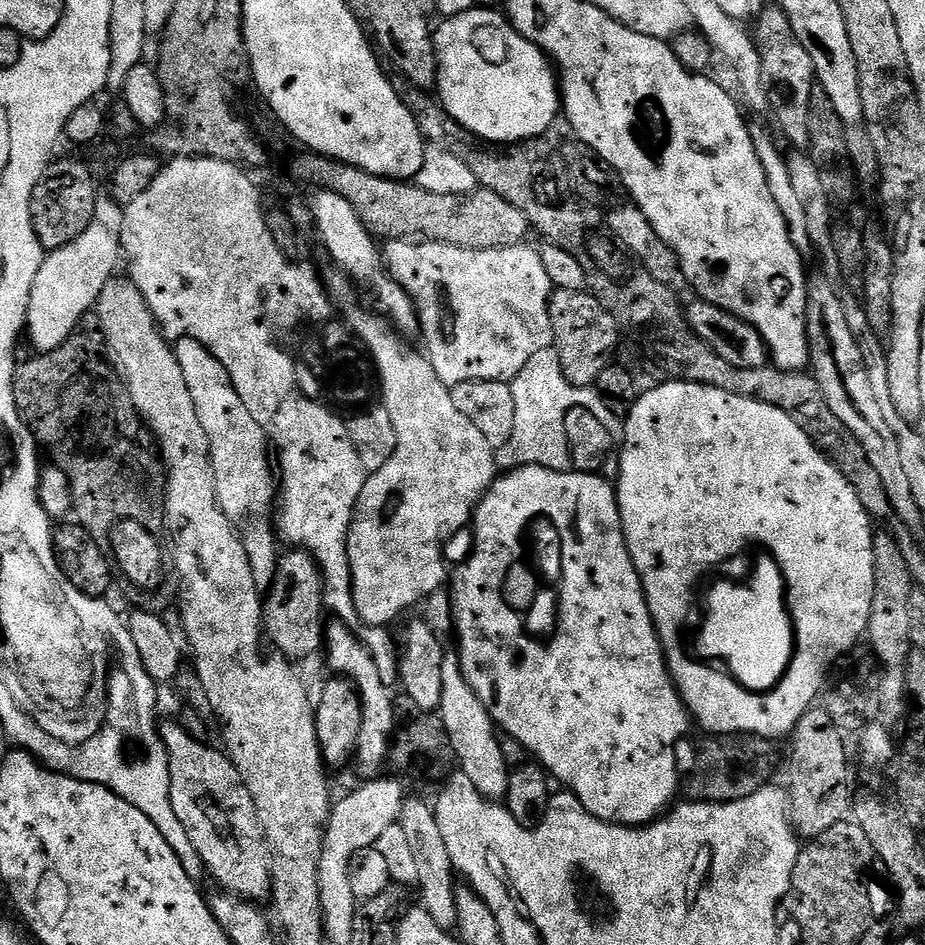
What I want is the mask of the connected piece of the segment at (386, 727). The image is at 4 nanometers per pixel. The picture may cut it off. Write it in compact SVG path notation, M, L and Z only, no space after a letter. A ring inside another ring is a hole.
M332 622L332 625L327 625L326 628L326 652L328 648L328 664L333 668L337 677L343 678L351 682L356 693L360 696L360 705L364 711L364 721L362 722L362 730L358 734L358 742L354 753L354 765L361 772L361 777L376 778L381 775L380 772L384 768L384 763L389 763L390 760L390 745L394 739L394 733L398 728L398 720L396 724L396 708L392 705L393 689L390 689L382 682L382 674L378 674L378 666L374 662L374 658L370 654L370 650L366 650L366 646L359 638L359 635L354 631L351 632L349 625L344 622Z

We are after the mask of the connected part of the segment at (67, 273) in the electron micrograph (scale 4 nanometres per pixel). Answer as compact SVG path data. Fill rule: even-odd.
M97 199L90 226L86 226L74 242L66 242L66 246L53 248L45 255L38 278L34 278L34 286L30 290L26 325L26 336L32 339L37 353L49 352L64 344L79 329L76 327L84 312L91 313L95 309L102 286L117 275L119 268L116 267L122 264L120 235L123 217L123 207L115 200Z

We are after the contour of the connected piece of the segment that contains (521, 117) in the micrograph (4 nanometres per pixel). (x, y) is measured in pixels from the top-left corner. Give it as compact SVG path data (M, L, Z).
M473 6L466 14L458 14L457 16L449 16L439 21L440 29L435 29L432 45L436 48L436 87L438 99L444 108L453 116L462 126L466 126L466 130L470 130L474 134L478 134L483 140L489 140L495 144L518 144L521 140L535 140L545 135L544 131L555 122L556 116L562 112L562 93L558 83L558 73L549 60L548 55L544 53L538 46L534 46L534 42L526 39L518 29L513 26L512 21L508 19L503 11L491 12L488 8L480 8Z

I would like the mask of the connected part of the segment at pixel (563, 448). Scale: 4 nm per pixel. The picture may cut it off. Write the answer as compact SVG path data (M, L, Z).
M555 347L534 354L510 383L514 394L514 422L508 440L495 449L497 467L511 471L522 465L540 465L559 472L571 471L572 456L565 442L565 416L572 408L582 408L590 410L597 420L605 421L605 399L595 387L574 387L569 383Z

